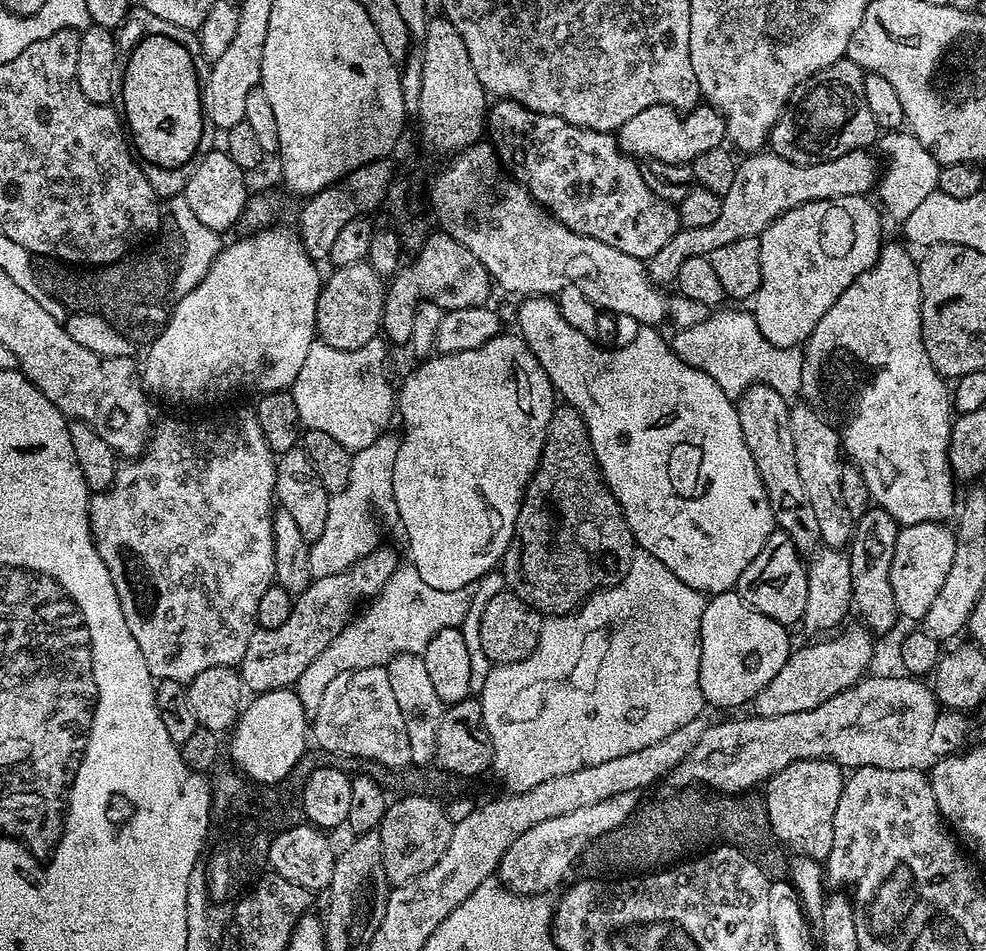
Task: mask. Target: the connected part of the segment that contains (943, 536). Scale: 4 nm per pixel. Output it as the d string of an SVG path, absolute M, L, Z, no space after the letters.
M927 520L901 527L898 546L894 548L894 563L890 566L890 584L894 586L894 602L898 602L905 621L923 621L926 610L938 598L938 590L942 590L942 582L946 582L946 574L950 574L955 545L955 531L947 523Z

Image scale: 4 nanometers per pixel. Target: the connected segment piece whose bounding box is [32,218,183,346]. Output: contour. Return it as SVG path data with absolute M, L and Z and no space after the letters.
M168 218L163 221L162 228L163 231L147 246L103 266L73 266L54 256L33 255L34 278L38 286L46 290L50 298L59 300L69 313L95 314L110 322L110 326L114 326L114 330L133 345L147 346L168 323L175 274L183 254L182 234L177 223Z

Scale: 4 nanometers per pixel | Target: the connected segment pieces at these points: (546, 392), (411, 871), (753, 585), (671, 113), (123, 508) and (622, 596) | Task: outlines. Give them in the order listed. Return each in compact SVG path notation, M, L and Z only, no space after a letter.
M499 334L490 338L485 345L478 346L474 350L464 350L462 353L446 353L444 355L436 354L431 358L425 359L423 362L418 363L416 369L409 374L404 380L404 385L398 388L398 420L404 423L404 432L400 436L400 449L398 450L398 458L394 458L394 502L396 503L396 516L400 524L404 527L404 532L408 535L408 552L412 555L410 560L411 567L418 570L418 574L422 574L422 582L427 582L428 585L436 587L437 590L458 590L459 588L467 588L475 585L475 580L480 580L492 567L499 565L504 558L504 552L508 549L508 543L510 538L514 534L514 526L516 525L516 519L518 518L518 510L520 509L520 503L524 500L524 491L528 489L528 483L530 478L535 474L536 467L540 461L540 455L544 449L544 443L546 442L546 430L550 426L550 418L552 417L552 409L554 407L554 389L550 378L546 374L546 370L542 370L542 366L538 362L538 358L534 358L534 354L530 350L530 346L524 341L523 336L519 334L513 334L513 336L506 336L506 334Z
M401 795L393 799L387 805L378 827L382 862L389 885L405 884L430 870L430 866L434 866L434 862L446 854L452 826L445 805L439 799L414 795Z
M773 530L766 546L758 550L758 558L742 570L734 591L754 610L774 618L774 622L785 626L799 625L806 610L806 590L808 589L808 567L805 557L790 542L785 532Z
M665 104L646 106L630 122L618 129L620 149L633 158L691 165L698 154L721 147L726 140L724 117L711 106L697 106L681 111Z
M255 411L236 412L233 416L224 416L215 424L212 420L164 420L155 425L150 432L150 447L143 454L121 463L116 469L114 482L105 492L95 493L88 502L88 525L92 531L92 541L98 558L106 562L110 570L110 582L118 590L122 614L153 681L173 680L188 685L202 670L210 666L239 665L242 654L246 654L246 645L258 627L258 601L268 588L273 587L274 574L274 534L272 533L272 513L276 500L276 462L277 457L270 450L266 438L262 438L262 426L258 426Z
M643 550L637 551L634 562L630 562L630 570L626 570L626 578L622 578L613 588L601 588L592 593L574 612L565 616L550 616L545 619L538 646L534 646L525 660L513 664L498 664L489 667L488 677L480 688L478 699L484 728L488 732L488 740L492 744L491 771L505 784L509 793L525 792L530 786L538 786L538 782L546 782L546 778L558 778L558 774L570 774L574 770L582 770L586 766L594 766L602 762L610 762L610 758L622 758L622 754L634 754L634 750L642 750L646 746L654 746L654 742L662 742L674 730L686 726L686 722L697 719L700 711L706 708L704 695L698 682L700 669L700 627L706 603L705 593L686 586L658 558Z

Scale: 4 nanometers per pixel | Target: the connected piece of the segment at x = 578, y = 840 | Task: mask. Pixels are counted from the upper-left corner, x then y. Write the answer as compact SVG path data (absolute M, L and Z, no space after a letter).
M634 792L614 794L612 798L602 798L602 802L581 806L579 810L570 810L570 814L538 822L538 826L530 826L530 830L526 830L526 834L515 840L514 846L510 846L506 854L502 854L498 869L499 883L520 896L551 893L551 888L571 870L572 863L575 860L577 863L583 857L589 844L595 843L600 836L623 827L629 817L636 815L636 799L638 796Z

